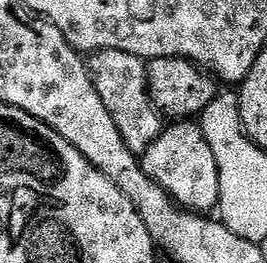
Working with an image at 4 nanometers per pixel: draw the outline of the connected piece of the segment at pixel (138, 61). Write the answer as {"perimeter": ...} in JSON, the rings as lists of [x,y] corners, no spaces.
{"perimeter":[[[100,51],[89,54],[88,64],[92,83],[104,101],[104,107],[108,107],[108,115],[112,115],[112,123],[116,123],[128,151],[135,155],[148,151],[162,134],[164,119],[154,110],[148,96],[146,61],[128,51]]]}

